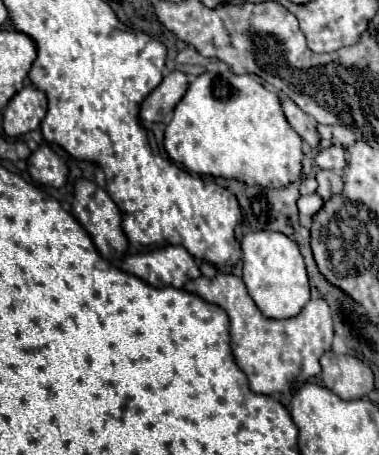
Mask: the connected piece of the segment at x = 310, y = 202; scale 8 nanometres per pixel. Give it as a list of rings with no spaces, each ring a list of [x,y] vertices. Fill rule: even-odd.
[[[312,193],[312,195],[302,195],[302,197],[298,199],[298,211],[300,211],[302,217],[312,217],[316,211],[320,211],[322,203],[324,203],[322,197],[316,195],[316,193]]]

